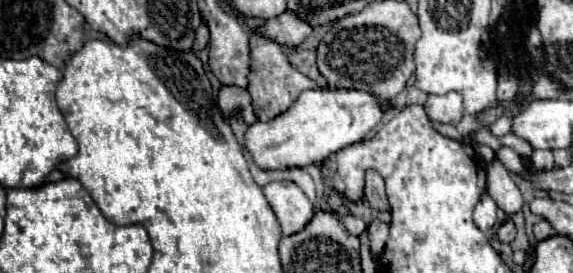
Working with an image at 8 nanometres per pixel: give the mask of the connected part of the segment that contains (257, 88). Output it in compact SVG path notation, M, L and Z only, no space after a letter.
M250 28L250 38L248 38L248 44L250 44L250 72L248 72L248 94L252 98L252 106L254 106L254 112L256 112L256 118L260 122L268 122L272 120L274 116L280 116L282 112L286 112L294 102L296 98L300 96L300 92L306 89L326 88L327 83L325 78L321 82L314 82L310 78L306 78L304 74L300 74L286 58L286 54L282 52L280 44L262 36L258 32L258 28Z

